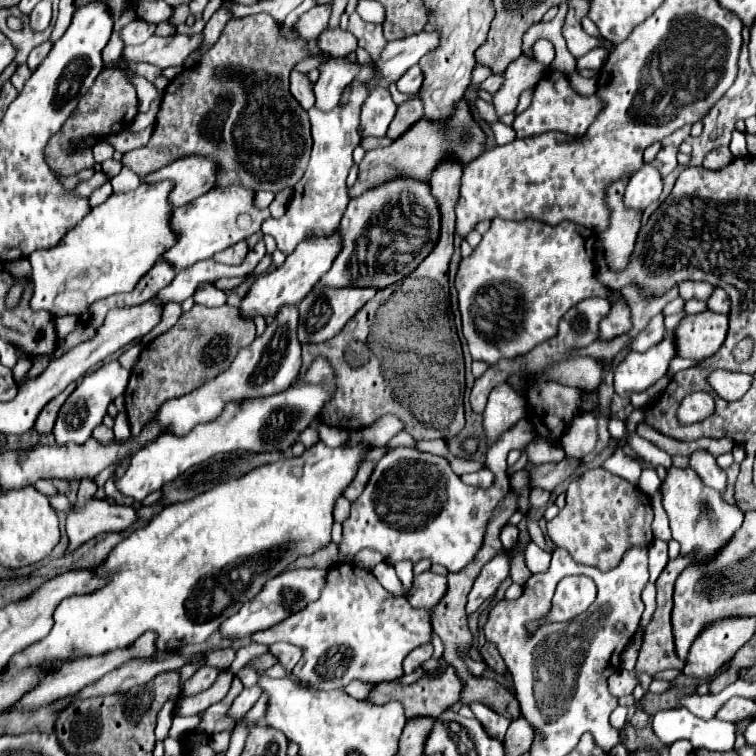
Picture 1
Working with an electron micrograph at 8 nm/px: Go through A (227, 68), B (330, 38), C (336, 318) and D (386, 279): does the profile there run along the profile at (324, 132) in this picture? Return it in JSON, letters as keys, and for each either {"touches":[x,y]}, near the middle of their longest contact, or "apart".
{"A":{"touches":[311,148]},"B":"apart","C":"apart","D":{"touches":[342,214]}}

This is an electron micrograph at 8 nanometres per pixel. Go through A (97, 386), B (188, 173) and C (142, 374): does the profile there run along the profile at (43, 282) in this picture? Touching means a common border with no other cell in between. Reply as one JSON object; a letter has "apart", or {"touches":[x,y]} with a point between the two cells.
{"A":"apart","B":{"touches":[170,190]},"C":"apart"}

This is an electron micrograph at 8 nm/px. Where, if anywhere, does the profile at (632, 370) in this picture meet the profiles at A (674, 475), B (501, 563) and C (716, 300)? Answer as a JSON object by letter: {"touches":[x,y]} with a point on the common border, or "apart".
{"A":"apart","B":"apart","C":"apart"}

